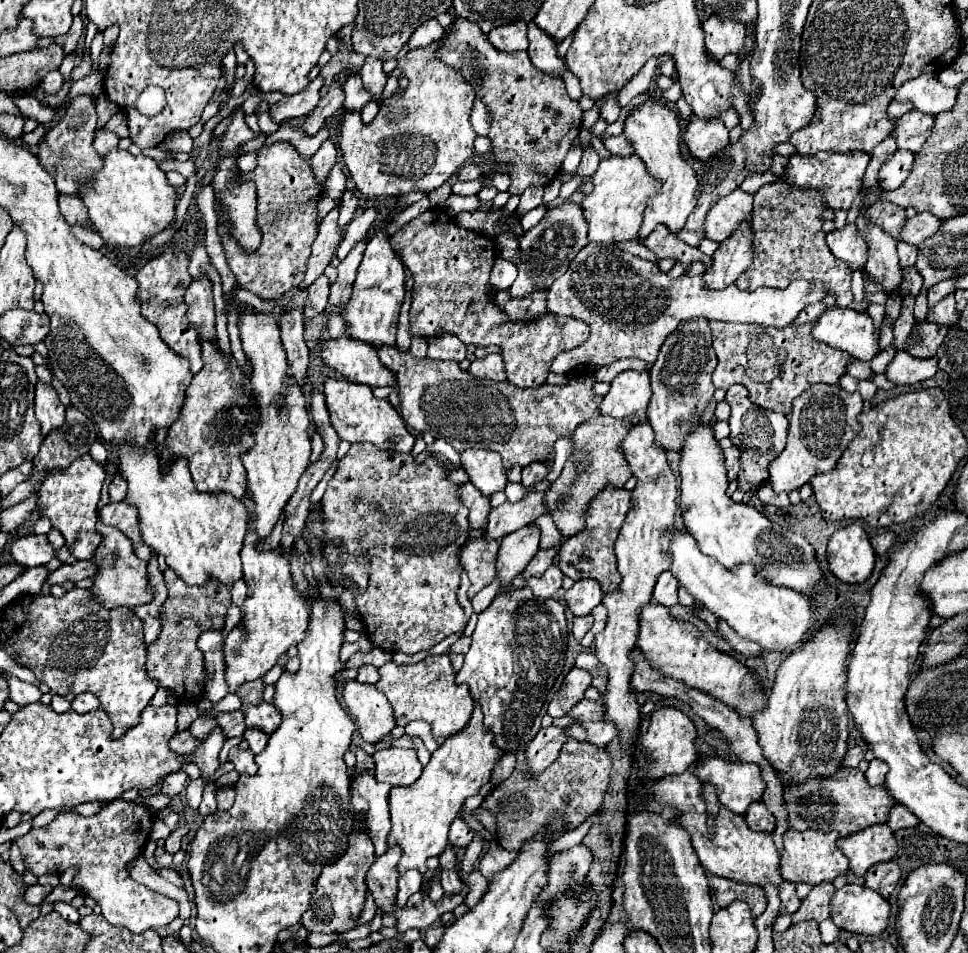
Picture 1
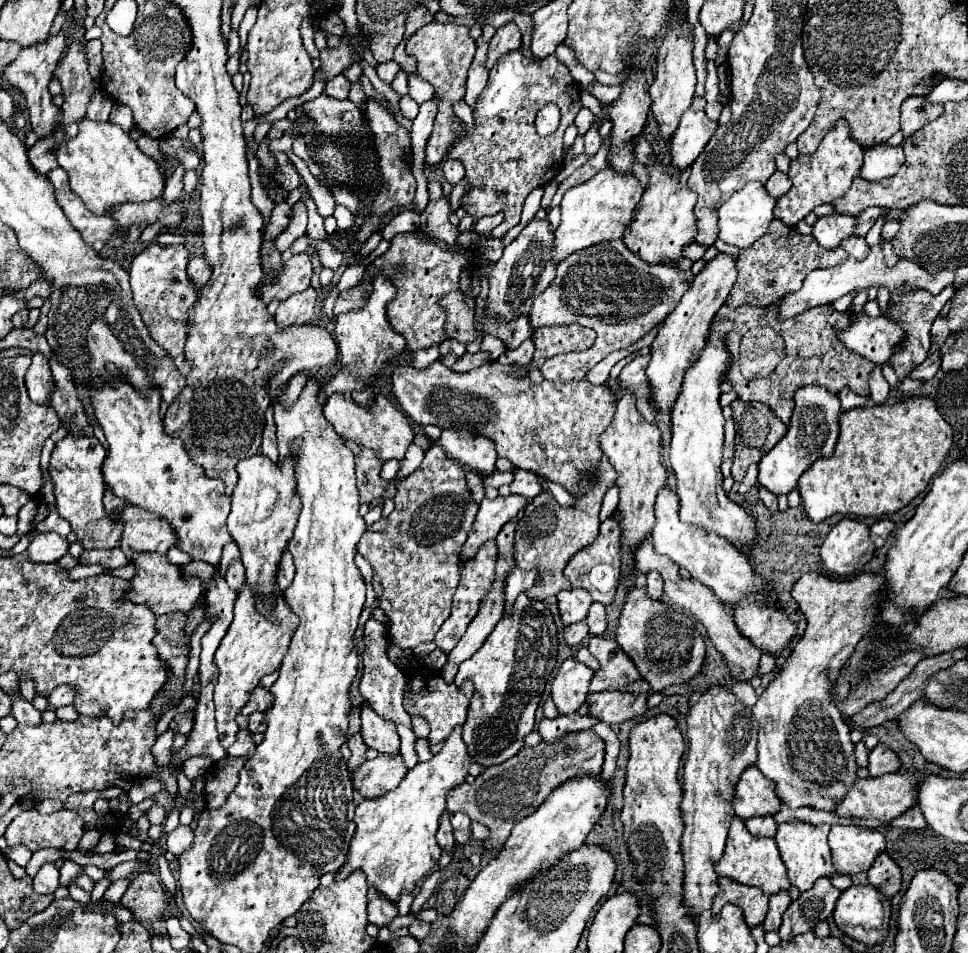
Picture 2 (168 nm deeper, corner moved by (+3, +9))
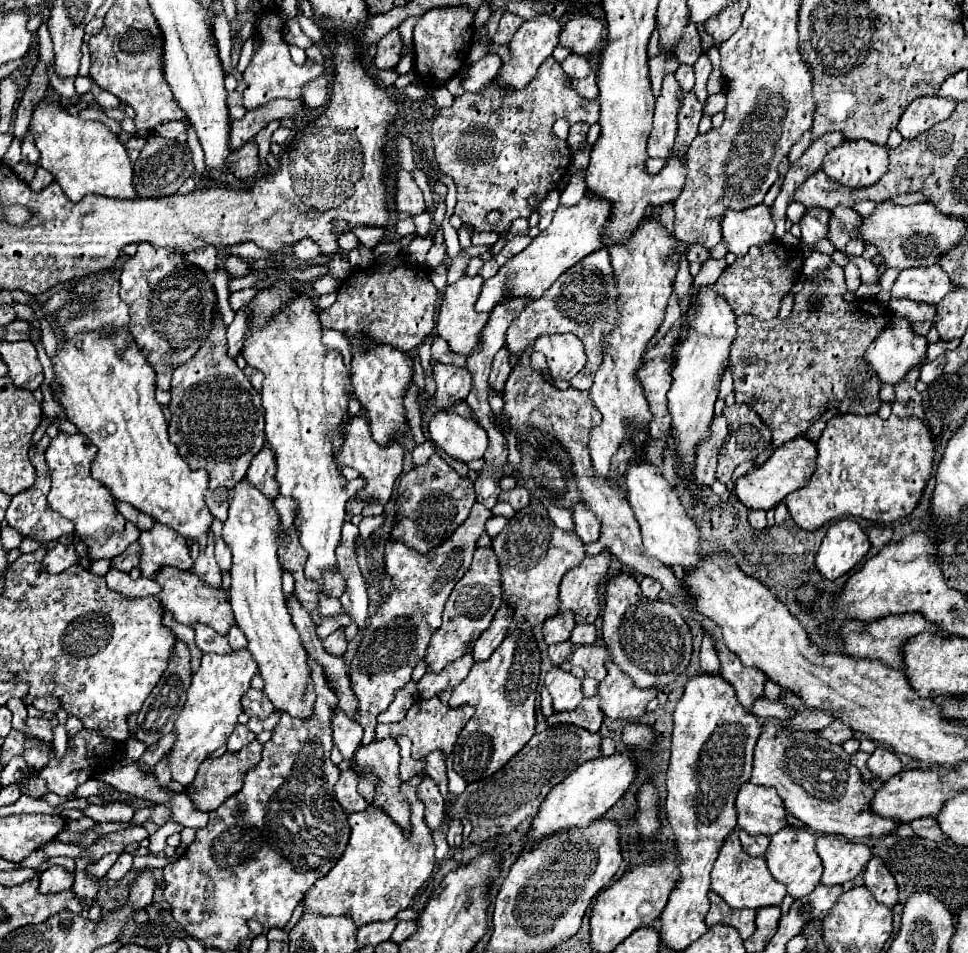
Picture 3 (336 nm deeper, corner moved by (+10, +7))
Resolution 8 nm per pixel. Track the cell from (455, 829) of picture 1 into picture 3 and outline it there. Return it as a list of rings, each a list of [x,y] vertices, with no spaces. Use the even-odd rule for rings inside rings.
[[[452,819],[448,827],[450,827],[448,829],[448,845],[456,849],[462,845],[462,823],[460,823],[460,819]]]

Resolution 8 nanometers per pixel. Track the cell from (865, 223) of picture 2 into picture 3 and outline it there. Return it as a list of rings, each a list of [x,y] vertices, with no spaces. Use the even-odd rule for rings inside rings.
[[[836,205],[830,211],[826,239],[836,247],[836,251],[842,251],[846,255],[862,255],[864,247],[860,245],[860,241],[848,241],[848,229],[852,229],[852,225],[856,225],[856,221],[860,221],[860,215],[856,211],[852,211],[850,207]]]

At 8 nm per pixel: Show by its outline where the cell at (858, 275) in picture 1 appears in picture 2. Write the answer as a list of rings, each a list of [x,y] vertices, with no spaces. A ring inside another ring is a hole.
[[[849,237],[849,239],[845,239],[845,241],[841,243],[841,247],[843,247],[851,257],[855,257],[857,261],[863,261],[863,259],[867,257],[867,253],[869,253],[869,245],[867,245],[867,241],[865,241],[863,237]]]

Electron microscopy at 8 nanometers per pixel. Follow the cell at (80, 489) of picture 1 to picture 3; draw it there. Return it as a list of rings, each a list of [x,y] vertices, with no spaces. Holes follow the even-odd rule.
[[[60,431],[52,439],[46,451],[46,461],[52,477],[48,503],[54,511],[76,523],[76,535],[80,537],[80,541],[88,545],[88,553],[92,559],[112,559],[122,555],[130,543],[138,541],[142,531],[128,523],[116,511],[114,497],[108,491],[108,487],[92,479],[90,475],[92,457],[96,457],[96,445],[92,445],[92,441],[88,441],[88,437],[84,437],[82,433],[68,435]]]

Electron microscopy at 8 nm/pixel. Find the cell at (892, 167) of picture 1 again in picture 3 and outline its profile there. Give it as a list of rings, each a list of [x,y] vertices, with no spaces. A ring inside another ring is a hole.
[[[844,141],[840,147],[832,149],[832,153],[828,153],[822,163],[822,171],[828,175],[828,179],[846,187],[870,187],[886,173],[886,169],[888,169],[886,147],[872,145],[870,141]]]

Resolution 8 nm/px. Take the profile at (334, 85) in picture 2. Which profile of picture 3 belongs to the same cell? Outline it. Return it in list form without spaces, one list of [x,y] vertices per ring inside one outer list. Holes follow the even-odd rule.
[[[320,75],[318,79],[302,87],[302,101],[308,109],[318,109],[328,103],[328,93],[330,93],[330,83],[324,75]]]

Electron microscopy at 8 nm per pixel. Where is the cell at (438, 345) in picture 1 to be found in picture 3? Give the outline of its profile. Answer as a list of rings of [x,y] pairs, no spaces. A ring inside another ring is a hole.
[[[436,337],[434,343],[432,343],[432,357],[436,361],[440,361],[440,363],[450,363],[450,365],[456,365],[456,367],[464,367],[466,365],[466,359],[456,355],[456,353],[452,353],[448,349],[448,343],[444,339],[440,339],[440,337]]]

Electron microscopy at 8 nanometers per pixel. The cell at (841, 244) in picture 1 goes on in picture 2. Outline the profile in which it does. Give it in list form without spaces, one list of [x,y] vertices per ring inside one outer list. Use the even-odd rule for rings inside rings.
[[[833,213],[829,217],[819,217],[813,225],[813,235],[823,249],[837,249],[841,241],[851,237],[855,231],[855,217]]]

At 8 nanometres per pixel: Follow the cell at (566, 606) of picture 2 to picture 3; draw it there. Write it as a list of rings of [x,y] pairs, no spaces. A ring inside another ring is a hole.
[[[558,613],[556,617],[548,619],[548,621],[542,625],[544,643],[546,643],[546,645],[556,645],[556,643],[568,641],[574,625],[576,625],[576,623],[572,621],[572,613]]]

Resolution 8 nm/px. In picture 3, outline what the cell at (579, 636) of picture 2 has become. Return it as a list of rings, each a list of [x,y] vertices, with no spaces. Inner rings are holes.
[[[566,641],[564,645],[550,645],[548,647],[548,657],[552,661],[552,667],[560,667],[570,655],[572,655],[572,643],[570,641]]]

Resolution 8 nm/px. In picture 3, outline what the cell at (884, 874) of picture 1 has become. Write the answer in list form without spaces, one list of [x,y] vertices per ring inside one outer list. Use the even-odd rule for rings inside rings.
[[[872,857],[866,865],[864,887],[868,887],[872,891],[872,895],[876,897],[878,903],[884,903],[888,907],[894,907],[898,903],[896,881],[878,857]]]

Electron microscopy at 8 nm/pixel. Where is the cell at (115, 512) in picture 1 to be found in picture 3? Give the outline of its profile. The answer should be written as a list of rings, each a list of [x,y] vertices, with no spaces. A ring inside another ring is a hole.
[[[156,523],[152,531],[142,531],[138,543],[142,545],[142,577],[154,579],[162,567],[192,569],[192,557],[186,539],[166,525]]]

